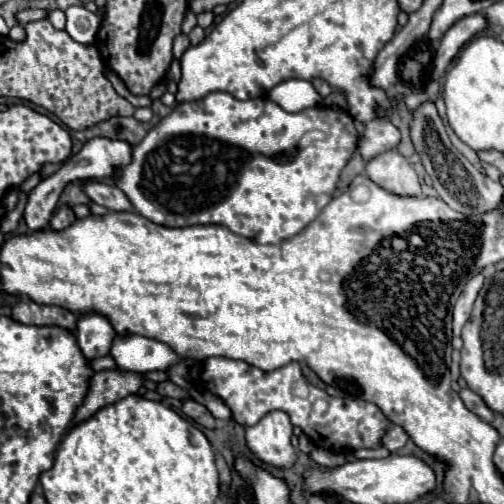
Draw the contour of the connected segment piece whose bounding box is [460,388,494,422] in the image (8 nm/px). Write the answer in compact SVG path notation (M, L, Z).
M464 388L464 390L460 390L460 398L462 398L462 402L466 404L466 408L468 408L470 412L474 412L478 418L482 418L484 422L492 422L494 412L490 412L490 408L486 408L486 404L482 402L482 398L480 398L478 394L474 394L474 392L470 392L468 388Z

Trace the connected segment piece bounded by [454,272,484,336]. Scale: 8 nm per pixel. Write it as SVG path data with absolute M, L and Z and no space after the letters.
M478 272L464 288L464 292L460 294L456 306L454 306L454 336L460 334L460 330L464 328L464 324L470 320L470 314L472 314L472 308L474 308L474 302L476 302L476 296L482 288L482 282L484 282L484 274Z

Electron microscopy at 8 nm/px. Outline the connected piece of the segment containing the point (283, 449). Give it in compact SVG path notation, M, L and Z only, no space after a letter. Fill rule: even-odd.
M272 410L258 424L246 428L248 448L266 464L288 468L296 462L292 440L292 424L286 412Z

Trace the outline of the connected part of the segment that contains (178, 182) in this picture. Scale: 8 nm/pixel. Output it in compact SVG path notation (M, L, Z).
M210 92L208 96L192 102L182 102L178 104L166 118L160 120L158 126L154 126L142 142L138 142L132 150L132 162L122 170L122 176L118 178L116 186L128 196L132 202L134 210L142 216L146 216L150 222L162 224L162 226L192 226L192 224L222 224L234 234L248 238L252 242L264 242L264 244L280 244L292 236L296 236L310 220L318 216L318 212L332 200L332 194L336 190L338 178L342 168L350 162L354 156L354 150L358 146L358 132L354 128L354 120L348 112L340 112L328 106L316 106L316 108L306 108L302 112L290 114L282 110L276 102L266 100L266 96L252 98L252 100L238 100L228 92Z

